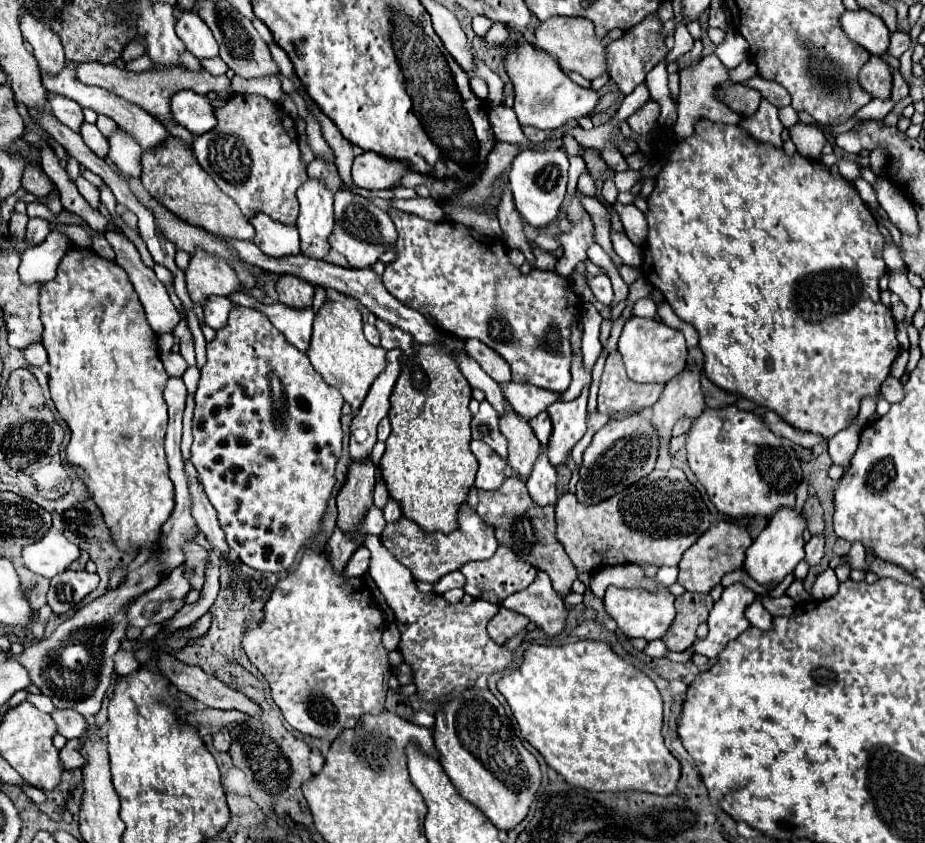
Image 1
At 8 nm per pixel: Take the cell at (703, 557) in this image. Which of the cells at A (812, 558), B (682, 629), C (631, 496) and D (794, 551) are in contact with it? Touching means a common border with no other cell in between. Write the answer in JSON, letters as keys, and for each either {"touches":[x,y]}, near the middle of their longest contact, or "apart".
{"A":"apart","B":{"touches":[698,592]},"C":{"touches":[693,544]},"D":{"touches":[745,553]}}

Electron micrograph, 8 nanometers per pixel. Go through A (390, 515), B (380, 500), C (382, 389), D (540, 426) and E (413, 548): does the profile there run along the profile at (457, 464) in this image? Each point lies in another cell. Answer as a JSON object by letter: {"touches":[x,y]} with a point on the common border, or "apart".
{"A":{"touches":[397,504]},"B":{"touches":[385,487]},"C":{"touches":[391,390]},"D":"apart","E":{"touches":[437,531]}}

